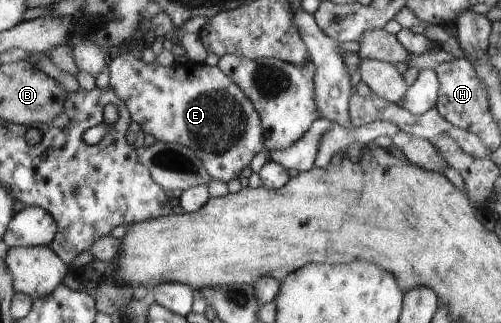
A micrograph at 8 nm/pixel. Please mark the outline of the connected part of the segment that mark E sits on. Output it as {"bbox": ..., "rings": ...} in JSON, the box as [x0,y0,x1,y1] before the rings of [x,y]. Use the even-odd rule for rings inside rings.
{"bbox":[109,53,264,182],"rings":[[[123,53],[109,63],[110,86],[132,113],[132,119],[145,134],[151,134],[155,140],[169,144],[180,144],[191,149],[202,162],[211,179],[229,182],[263,149],[264,127],[260,123],[260,115],[252,101],[236,83],[221,71],[218,66],[210,67],[204,63],[194,63],[186,59],[177,60],[171,67],[162,67],[156,61],[147,65],[133,57],[131,53]]]}

